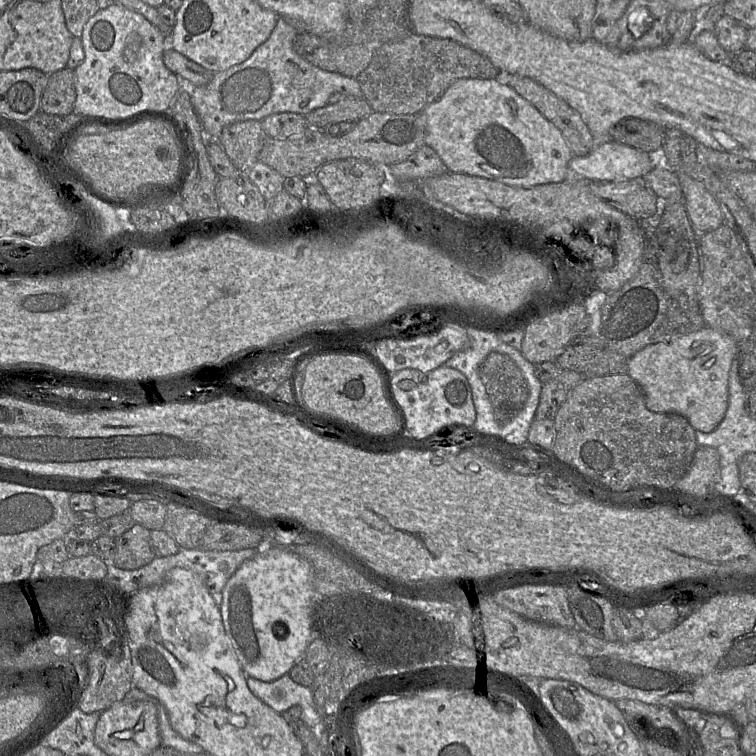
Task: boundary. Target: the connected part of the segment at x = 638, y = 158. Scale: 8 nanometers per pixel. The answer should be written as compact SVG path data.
M611 139L597 143L586 156L573 156L568 168L570 176L607 182L643 177L654 166L649 153Z

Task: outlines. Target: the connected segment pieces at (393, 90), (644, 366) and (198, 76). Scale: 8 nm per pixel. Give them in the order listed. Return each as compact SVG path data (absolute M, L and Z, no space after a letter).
M412 33L407 37L383 44L374 55L368 67L356 78L363 97L373 112L397 115L419 114L428 105L438 100L447 88L462 78L503 79L504 74L482 54L453 40L434 38Z
M708 326L651 344L628 360L628 375L639 385L646 407L655 413L677 413L703 433L713 432L728 408L728 380L740 345L733 337Z
M170 46L164 51L163 61L165 66L175 73L187 87L207 85L214 74L218 73L207 70Z

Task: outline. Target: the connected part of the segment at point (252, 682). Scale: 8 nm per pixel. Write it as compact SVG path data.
M289 674L272 682L247 677L247 685L257 698L277 713L283 713L290 707L298 705L301 708L300 719L310 729L318 730L321 725L321 715L315 707L311 688L297 684Z

